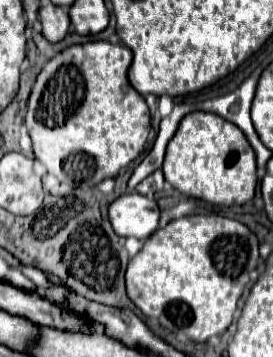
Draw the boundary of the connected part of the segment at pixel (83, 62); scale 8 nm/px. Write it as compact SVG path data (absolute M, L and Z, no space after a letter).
M91 41L83 45L71 45L45 63L31 89L27 103L25 127L33 141L35 159L55 175L61 183L73 187L91 189L107 177L115 177L121 167L129 165L147 143L149 135L149 109L143 97L129 85L127 69L133 53L125 45L113 45L109 41Z

